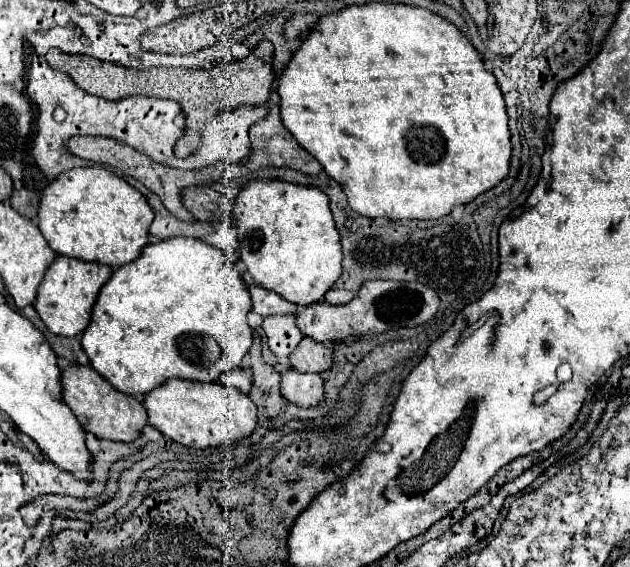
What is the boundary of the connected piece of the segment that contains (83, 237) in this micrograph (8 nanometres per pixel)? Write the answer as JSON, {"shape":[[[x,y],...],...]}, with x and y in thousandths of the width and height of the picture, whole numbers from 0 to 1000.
{"shape":[[[116,296],[94,307],[65,342],[59,399],[78,434],[100,451],[189,473],[214,459],[233,430],[243,370],[230,346],[170,296]]]}

